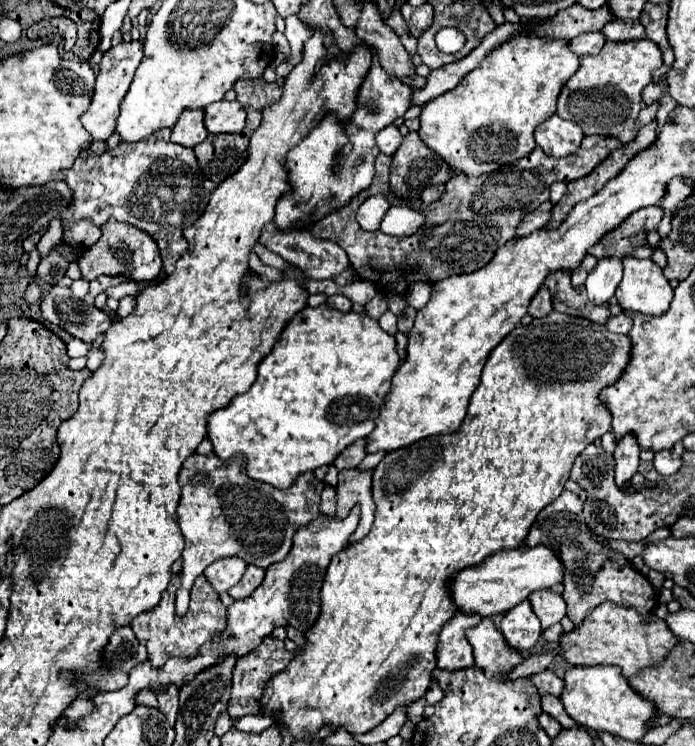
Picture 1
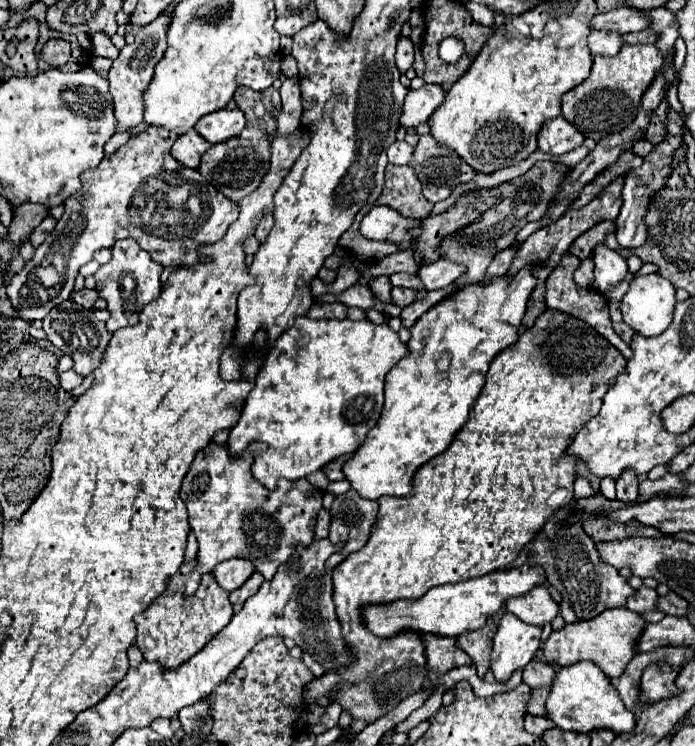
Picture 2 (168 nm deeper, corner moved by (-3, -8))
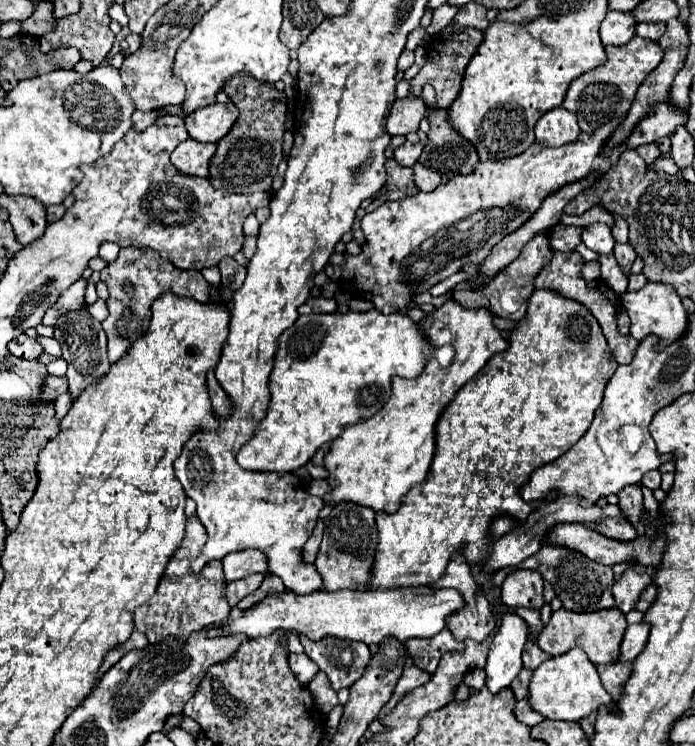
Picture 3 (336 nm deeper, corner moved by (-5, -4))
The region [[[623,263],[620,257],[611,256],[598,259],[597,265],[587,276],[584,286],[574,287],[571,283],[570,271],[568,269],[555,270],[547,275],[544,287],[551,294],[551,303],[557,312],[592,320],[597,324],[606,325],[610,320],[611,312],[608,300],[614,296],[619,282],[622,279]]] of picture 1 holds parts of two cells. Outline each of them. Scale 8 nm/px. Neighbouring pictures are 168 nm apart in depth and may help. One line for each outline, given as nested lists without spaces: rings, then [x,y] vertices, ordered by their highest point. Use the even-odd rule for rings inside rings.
[[[620,257],[598,259],[597,265],[589,272],[584,285],[589,300],[593,304],[608,303],[617,291],[622,272],[623,263]]]
[[[568,269],[555,270],[547,275],[544,282],[551,294],[551,303],[557,312],[592,320],[606,325],[610,320],[609,303],[593,304],[584,286],[574,287]]]

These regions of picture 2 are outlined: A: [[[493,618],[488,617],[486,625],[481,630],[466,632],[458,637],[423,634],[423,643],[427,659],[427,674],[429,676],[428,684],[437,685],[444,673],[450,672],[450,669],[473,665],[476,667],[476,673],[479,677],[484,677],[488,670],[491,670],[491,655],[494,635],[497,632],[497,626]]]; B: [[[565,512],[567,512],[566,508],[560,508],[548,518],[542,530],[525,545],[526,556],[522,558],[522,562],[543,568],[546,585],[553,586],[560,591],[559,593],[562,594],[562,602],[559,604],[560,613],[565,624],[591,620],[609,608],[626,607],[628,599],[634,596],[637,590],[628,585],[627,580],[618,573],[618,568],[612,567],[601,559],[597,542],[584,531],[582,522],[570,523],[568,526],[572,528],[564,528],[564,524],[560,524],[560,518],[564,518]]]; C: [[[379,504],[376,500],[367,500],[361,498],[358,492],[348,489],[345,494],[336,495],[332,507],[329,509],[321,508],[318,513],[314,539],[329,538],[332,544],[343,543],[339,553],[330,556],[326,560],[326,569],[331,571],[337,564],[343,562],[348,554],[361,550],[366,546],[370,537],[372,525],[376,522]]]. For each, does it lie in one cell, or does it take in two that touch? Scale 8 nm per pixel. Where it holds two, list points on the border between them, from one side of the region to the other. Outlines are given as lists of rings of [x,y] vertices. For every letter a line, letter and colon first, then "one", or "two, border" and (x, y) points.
A: two, border (457, 637), (456, 645), (468, 656), (473, 664)
B: one
C: two, border (329, 509), (330, 524), (327, 537)

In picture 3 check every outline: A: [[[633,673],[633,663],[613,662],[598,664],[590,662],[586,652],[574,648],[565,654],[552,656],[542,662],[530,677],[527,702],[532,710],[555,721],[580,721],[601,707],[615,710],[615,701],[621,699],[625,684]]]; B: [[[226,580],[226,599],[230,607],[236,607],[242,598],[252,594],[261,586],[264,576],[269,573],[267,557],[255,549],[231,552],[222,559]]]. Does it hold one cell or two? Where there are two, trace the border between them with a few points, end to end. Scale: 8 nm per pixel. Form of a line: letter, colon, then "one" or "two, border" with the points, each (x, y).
A: two, border (596, 665), (595, 669), (601, 685), (614, 701)
B: two, border (264, 574), (254, 572), (240, 579), (233, 579), (227, 582)

